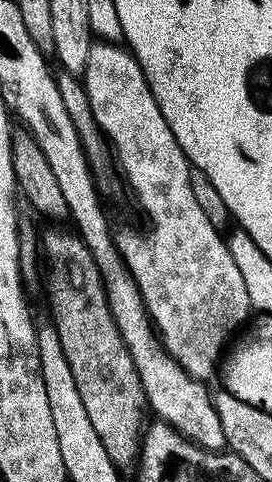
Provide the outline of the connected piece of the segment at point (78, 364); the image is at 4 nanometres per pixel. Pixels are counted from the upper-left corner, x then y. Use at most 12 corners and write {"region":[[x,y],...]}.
{"region":[[77,231],[40,236],[49,319],[108,458],[137,461],[146,392]]}

